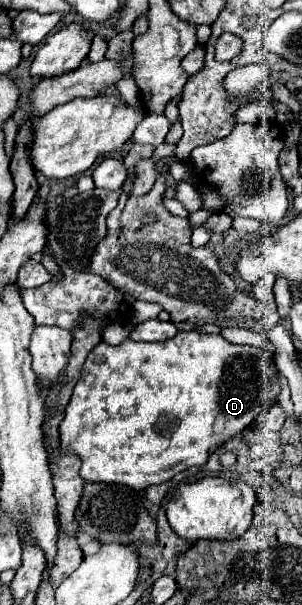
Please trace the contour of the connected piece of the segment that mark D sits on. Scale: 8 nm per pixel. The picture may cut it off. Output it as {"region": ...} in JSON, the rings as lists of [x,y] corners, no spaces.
{"region":[[[178,332],[174,338],[164,340],[164,342],[134,342],[134,340],[124,340],[118,346],[110,346],[106,342],[100,342],[90,354],[88,362],[82,366],[82,378],[74,386],[72,400],[66,408],[66,416],[60,422],[60,448],[68,450],[70,454],[76,454],[82,460],[80,476],[84,482],[104,482],[104,484],[124,484],[132,490],[146,490],[152,484],[162,484],[174,478],[178,472],[190,468],[190,466],[204,466],[208,456],[220,448],[224,442],[228,442],[234,434],[242,432],[248,428],[262,412],[264,406],[268,406],[274,396],[280,392],[278,388],[278,372],[272,362],[272,356],[260,348],[254,346],[238,346],[230,344],[222,336],[214,334],[200,334],[200,332]]]}

